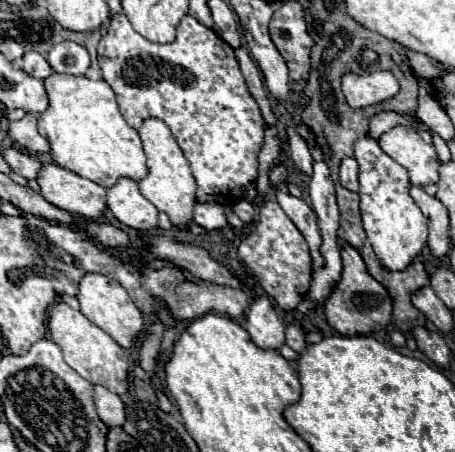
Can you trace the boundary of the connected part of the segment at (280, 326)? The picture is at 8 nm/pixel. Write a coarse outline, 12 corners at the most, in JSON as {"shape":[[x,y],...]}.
{"shape":[[266,296],[256,298],[246,330],[264,350],[284,344],[286,326]]}

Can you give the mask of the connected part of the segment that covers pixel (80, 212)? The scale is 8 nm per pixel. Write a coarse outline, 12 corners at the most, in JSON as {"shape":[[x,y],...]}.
{"shape":[[42,164],[36,182],[54,206],[100,218],[106,188],[58,164]]}

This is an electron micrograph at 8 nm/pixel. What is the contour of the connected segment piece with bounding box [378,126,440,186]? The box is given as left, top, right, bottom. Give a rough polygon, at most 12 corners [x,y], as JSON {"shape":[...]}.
{"shape":[[412,126],[378,142],[410,172],[412,184],[438,182],[438,154]]}

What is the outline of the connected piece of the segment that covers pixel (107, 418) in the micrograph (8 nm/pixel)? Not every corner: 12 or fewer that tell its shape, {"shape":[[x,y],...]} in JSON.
{"shape":[[104,386],[94,388],[98,416],[108,428],[126,420],[124,404]]}

